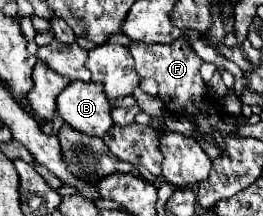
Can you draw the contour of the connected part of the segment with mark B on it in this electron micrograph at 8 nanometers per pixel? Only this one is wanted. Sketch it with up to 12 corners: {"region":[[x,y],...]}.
{"region":[[71,82],[57,112],[87,136],[113,126],[95,82]]}

